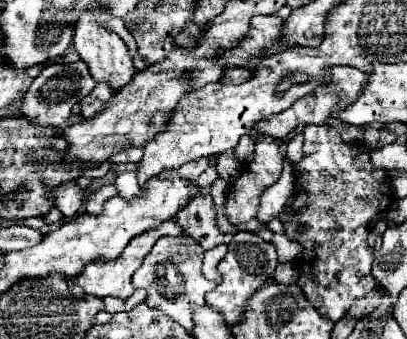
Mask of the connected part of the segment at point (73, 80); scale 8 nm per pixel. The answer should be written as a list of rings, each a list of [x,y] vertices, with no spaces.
[[[84,60],[64,62],[64,64],[52,64],[52,66],[46,66],[34,78],[30,90],[22,98],[20,110],[22,110],[22,114],[32,124],[38,124],[38,126],[60,126],[60,128],[64,128],[66,122],[68,122],[68,118],[72,116],[72,106],[78,100],[82,100],[94,86],[96,86],[96,82],[90,76],[88,64]]]

